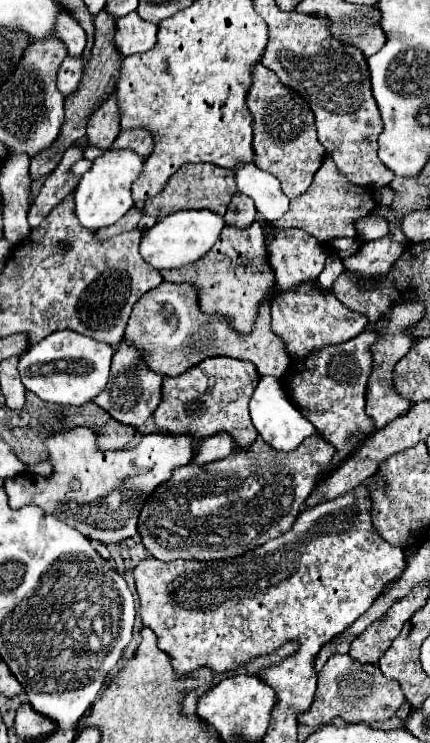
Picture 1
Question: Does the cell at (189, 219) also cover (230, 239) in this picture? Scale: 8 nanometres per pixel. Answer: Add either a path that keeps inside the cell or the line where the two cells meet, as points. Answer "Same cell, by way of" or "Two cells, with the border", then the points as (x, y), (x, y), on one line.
Two cells, with the border (160, 271), (162, 269), (188, 266), (202, 258), (215, 245), (226, 225)

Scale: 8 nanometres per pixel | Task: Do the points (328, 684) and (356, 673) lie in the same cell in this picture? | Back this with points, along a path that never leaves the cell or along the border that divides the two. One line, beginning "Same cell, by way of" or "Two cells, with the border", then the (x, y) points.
Same cell, by way of (336, 671)

